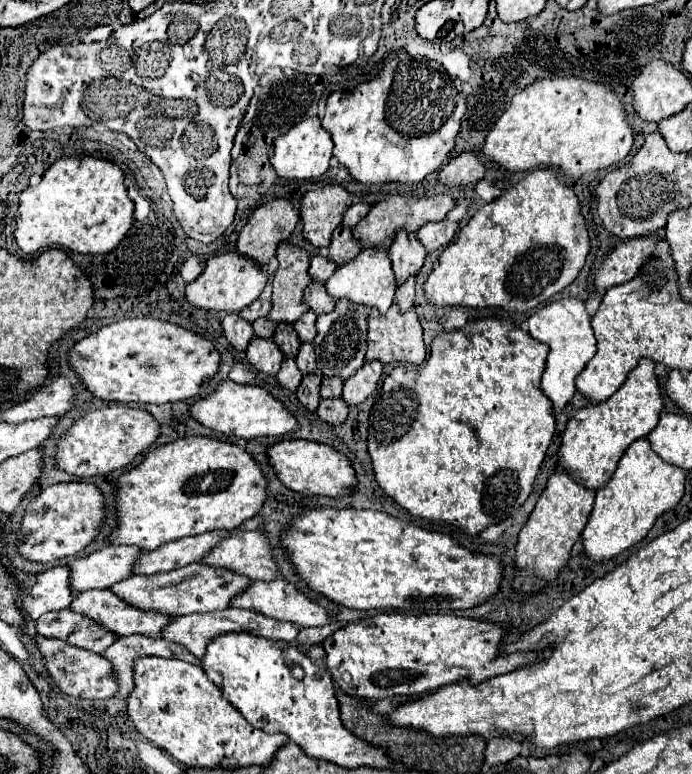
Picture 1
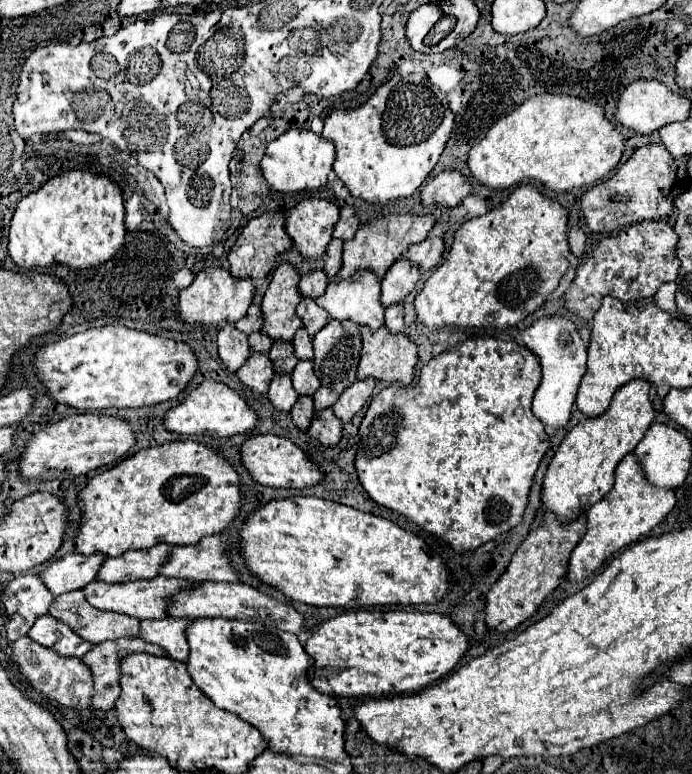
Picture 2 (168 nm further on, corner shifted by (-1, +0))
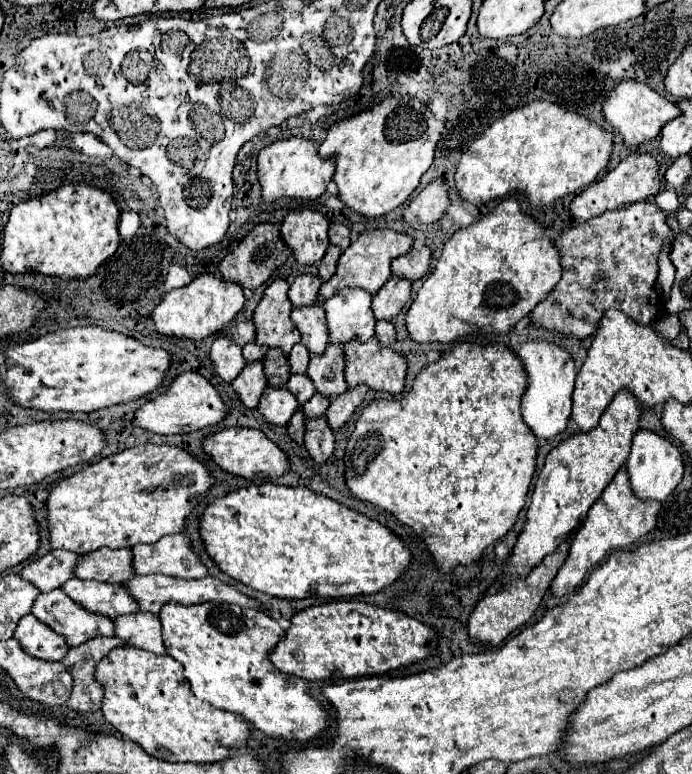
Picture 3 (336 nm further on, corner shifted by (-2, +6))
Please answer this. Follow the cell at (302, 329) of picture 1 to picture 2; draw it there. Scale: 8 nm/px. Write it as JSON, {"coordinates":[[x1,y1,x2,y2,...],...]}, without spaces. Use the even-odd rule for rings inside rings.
{"coordinates":[[299,329,295,339,293,339,293,347,295,347,295,357,305,361,305,359,313,359,313,343,311,337,307,335,307,331]]}

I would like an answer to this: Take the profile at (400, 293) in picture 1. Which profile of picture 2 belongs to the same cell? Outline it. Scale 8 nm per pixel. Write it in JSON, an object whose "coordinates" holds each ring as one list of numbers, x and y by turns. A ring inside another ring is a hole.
{"coordinates":[[397,303,397,307,385,311,385,327,389,333,403,333,403,303]]}

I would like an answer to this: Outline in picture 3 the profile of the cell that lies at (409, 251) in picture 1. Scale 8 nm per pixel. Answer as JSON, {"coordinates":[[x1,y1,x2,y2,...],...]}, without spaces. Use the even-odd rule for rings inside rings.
{"coordinates":[[390,277,372,301,372,311,376,313,376,319,394,319,410,299,410,291,412,281,408,281,406,277]]}

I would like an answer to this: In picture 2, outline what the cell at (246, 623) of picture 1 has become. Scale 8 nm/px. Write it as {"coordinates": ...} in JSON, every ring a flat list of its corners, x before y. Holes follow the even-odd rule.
{"coordinates":[[173,617,153,619,153,621,143,619,139,627,139,637,147,643,159,645,167,653,167,657,175,661,185,661,187,659,187,639,183,631,187,629,191,621,193,619,173,619]]}

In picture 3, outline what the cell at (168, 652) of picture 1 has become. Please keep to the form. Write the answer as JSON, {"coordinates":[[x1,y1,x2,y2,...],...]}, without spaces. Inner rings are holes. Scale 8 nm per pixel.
{"coordinates":[[94,637,78,647,72,647,66,653,62,661,74,675,74,689,72,689,68,707,76,711,90,711,90,713,100,709,104,687,96,681,94,669,108,651,122,645,124,641,120,641,120,637]]}

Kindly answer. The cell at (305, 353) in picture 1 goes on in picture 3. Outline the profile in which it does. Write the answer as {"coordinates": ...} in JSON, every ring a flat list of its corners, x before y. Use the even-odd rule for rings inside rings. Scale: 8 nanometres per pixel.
{"coordinates":[[302,373,302,375,292,375,290,379,288,379,288,383,286,383,286,389,288,391,292,391,296,397,298,397,298,403,306,403,314,393,316,393,316,387,312,385,312,379,308,379,306,377,306,373]]}

